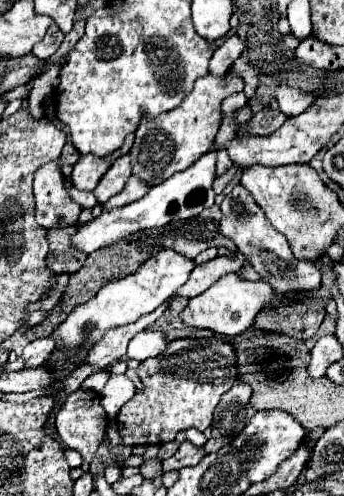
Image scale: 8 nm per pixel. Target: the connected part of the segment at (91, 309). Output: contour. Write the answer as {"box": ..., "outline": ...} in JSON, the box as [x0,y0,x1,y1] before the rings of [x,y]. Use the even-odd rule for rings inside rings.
{"box":[50,248,194,354],"outline":[[[166,248],[148,258],[146,262],[142,262],[142,266],[138,266],[134,274],[128,274],[126,278],[114,282],[106,282],[106,286],[102,286],[102,290],[98,290],[98,294],[90,302],[78,306],[78,310],[70,312],[68,318],[54,328],[50,338],[54,338],[56,342],[56,352],[62,354],[70,354],[76,350],[90,352],[106,330],[114,326],[126,326],[136,318],[140,318],[142,314],[156,310],[168,298],[172,298],[174,292],[188,280],[192,270],[194,262],[190,258]]]}

